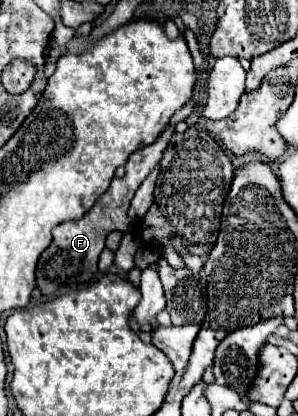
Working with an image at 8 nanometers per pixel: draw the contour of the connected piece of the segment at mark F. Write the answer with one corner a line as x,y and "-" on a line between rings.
169,125
161,137
151,143
145,149
135,151
127,165
125,165
125,177
121,179
113,179
111,187
107,189
105,195
101,195
95,205
77,221
67,221
61,223
53,229
53,243
41,253
39,257
39,265
37,265
37,287
43,295
65,295
71,291
79,291
81,287
85,289
87,285
91,285
97,277
97,261
101,251
105,249
105,237
109,231
127,231
131,227
131,219
127,217
127,209
129,203
135,195
135,191
139,189
139,185
143,183
143,179
149,175
149,171
161,161
163,151
167,149
171,137
175,133
175,127

